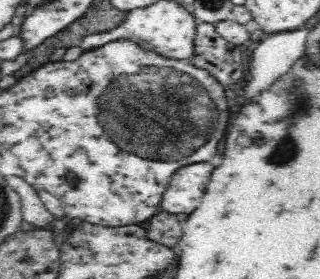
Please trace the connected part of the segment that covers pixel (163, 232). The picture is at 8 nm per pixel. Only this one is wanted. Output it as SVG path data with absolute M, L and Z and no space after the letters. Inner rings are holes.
M164 210L146 221L143 238L156 246L164 246L175 254L180 254L180 240L182 240L182 224L188 220L188 214L173 214Z

